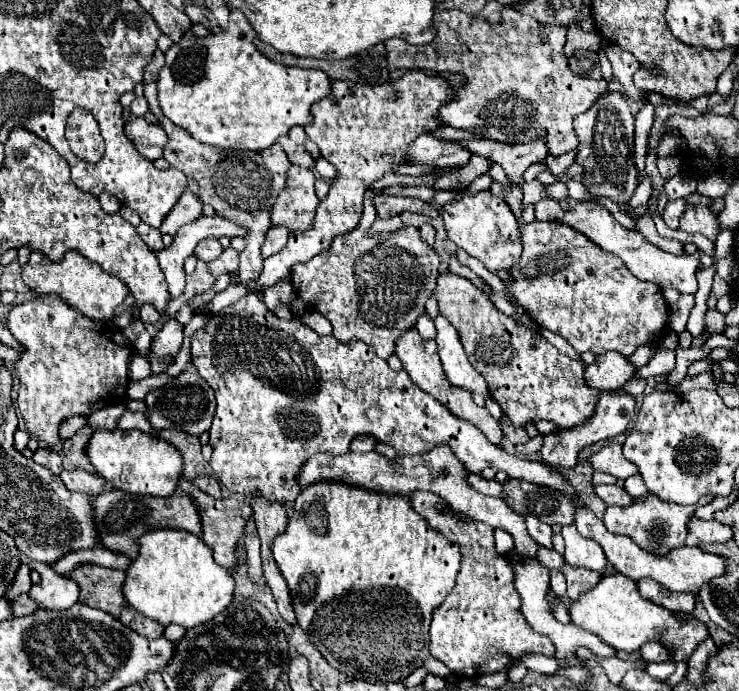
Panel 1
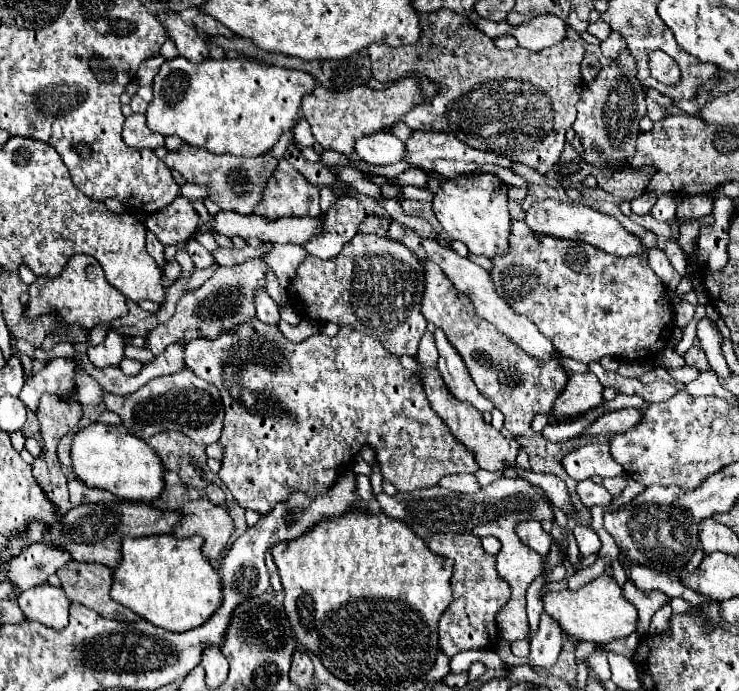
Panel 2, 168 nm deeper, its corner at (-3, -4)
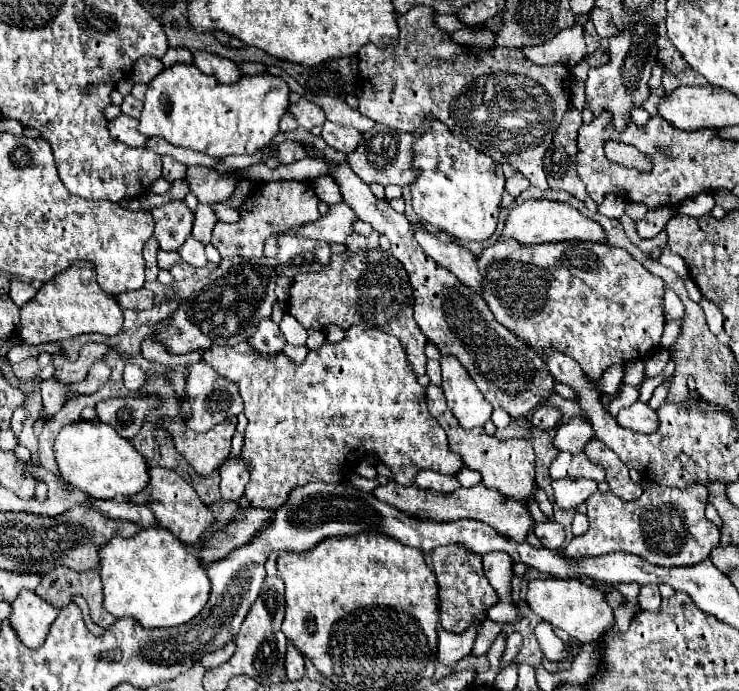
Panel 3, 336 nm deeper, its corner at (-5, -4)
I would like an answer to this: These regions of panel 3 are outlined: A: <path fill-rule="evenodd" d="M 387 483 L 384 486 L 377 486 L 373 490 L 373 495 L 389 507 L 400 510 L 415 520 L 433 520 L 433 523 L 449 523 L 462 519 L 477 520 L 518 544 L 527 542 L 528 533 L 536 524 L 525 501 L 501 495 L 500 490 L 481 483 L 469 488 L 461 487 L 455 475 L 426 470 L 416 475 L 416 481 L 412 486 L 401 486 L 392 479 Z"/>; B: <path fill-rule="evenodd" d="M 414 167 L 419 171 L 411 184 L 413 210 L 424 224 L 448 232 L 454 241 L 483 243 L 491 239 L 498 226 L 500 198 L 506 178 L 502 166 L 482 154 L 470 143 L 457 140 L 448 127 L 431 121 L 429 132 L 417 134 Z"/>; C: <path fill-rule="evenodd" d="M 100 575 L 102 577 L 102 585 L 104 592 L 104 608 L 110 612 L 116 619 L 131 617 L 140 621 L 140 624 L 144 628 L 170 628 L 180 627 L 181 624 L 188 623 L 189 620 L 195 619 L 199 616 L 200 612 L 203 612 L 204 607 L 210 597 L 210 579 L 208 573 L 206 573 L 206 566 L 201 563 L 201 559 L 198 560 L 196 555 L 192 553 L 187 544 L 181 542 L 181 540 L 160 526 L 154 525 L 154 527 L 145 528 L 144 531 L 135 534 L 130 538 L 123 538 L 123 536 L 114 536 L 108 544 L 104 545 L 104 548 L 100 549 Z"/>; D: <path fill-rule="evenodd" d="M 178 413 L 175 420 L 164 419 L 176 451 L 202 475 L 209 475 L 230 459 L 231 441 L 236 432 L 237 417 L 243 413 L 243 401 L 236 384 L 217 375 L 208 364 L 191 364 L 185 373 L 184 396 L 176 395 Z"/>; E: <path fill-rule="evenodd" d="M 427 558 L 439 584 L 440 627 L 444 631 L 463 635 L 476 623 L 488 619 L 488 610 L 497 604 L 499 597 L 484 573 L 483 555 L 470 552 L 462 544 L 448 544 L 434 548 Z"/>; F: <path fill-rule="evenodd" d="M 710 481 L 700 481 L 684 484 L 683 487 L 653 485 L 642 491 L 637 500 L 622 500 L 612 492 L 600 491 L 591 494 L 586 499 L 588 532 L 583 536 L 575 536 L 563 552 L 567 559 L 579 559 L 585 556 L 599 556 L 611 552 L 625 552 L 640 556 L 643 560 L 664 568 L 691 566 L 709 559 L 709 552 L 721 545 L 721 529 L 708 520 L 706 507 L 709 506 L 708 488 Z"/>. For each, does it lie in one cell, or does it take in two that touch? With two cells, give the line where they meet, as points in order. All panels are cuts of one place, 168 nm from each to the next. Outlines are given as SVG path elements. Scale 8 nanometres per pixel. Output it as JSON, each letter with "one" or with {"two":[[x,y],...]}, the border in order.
{"A":{"two":[[414,485],[438,492],[450,492],[460,487]]},"B":"one","C":"one","D":{"two":[[180,415],[183,423],[197,432],[207,431],[231,416],[236,417]]},"E":"one","F":"one"}

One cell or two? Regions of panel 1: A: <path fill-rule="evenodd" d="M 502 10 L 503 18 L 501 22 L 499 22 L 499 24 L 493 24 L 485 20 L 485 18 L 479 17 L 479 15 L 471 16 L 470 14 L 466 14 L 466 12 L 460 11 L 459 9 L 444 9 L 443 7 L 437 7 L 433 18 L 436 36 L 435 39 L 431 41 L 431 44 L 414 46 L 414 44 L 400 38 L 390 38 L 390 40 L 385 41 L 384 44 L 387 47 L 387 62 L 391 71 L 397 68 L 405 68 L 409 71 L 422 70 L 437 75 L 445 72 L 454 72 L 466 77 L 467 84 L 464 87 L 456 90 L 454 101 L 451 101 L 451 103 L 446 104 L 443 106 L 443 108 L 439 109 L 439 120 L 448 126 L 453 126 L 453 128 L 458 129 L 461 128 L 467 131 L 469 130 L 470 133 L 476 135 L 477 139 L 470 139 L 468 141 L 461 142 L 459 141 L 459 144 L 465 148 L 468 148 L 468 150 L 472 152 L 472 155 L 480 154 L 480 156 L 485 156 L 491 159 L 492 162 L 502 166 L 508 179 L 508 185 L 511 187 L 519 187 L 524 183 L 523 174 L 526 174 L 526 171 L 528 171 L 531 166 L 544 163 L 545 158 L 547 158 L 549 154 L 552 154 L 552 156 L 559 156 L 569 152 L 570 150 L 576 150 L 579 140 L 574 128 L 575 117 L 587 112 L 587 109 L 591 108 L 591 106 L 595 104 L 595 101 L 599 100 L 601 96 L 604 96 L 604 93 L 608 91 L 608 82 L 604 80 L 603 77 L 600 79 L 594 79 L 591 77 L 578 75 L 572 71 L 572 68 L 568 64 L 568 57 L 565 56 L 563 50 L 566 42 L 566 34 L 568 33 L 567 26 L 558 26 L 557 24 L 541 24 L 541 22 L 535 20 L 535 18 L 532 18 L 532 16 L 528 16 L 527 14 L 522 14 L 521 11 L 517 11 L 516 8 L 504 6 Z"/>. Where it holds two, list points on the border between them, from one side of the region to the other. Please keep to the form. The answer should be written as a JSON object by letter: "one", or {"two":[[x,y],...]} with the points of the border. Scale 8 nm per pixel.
{"A":{"two":[[477,138],[510,143],[543,138],[550,153]]}}

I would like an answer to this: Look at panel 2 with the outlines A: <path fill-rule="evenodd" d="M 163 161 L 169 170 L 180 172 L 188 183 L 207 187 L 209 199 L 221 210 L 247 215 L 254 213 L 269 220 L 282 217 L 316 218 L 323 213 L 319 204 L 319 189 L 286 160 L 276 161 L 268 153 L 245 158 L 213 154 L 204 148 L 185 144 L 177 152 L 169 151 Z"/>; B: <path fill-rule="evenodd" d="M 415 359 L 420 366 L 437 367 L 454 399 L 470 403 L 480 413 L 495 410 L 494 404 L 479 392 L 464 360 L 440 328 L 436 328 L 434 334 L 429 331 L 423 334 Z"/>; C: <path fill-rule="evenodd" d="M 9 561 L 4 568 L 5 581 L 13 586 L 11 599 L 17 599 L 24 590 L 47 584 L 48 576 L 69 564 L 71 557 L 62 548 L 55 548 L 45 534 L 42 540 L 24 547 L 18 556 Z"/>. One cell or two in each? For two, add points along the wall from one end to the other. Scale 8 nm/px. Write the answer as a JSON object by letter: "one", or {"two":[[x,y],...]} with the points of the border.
{"A":{"two":[[278,161],[277,166],[265,183],[261,197],[253,208],[253,212]]},"B":{"two":[[433,334],[438,355],[436,360],[437,366]]},"C":"one"}

